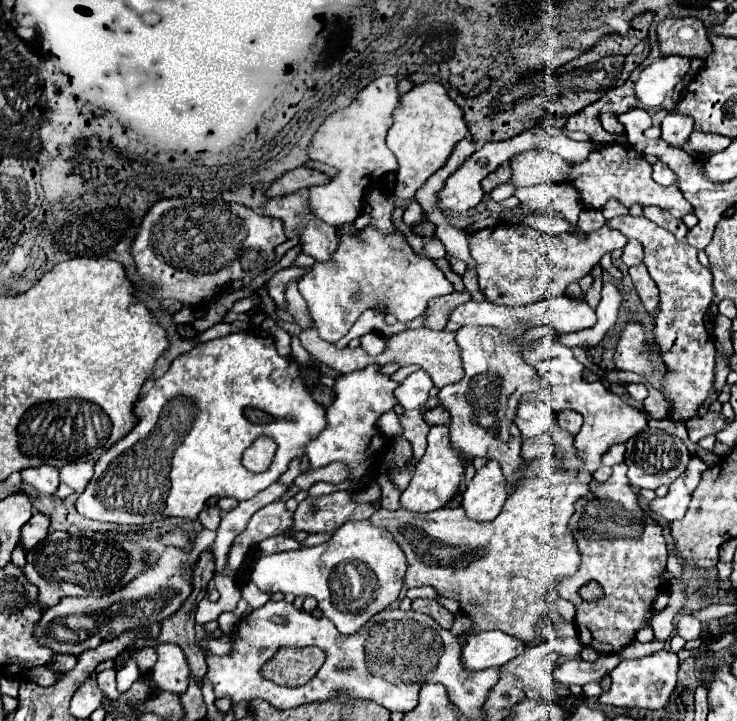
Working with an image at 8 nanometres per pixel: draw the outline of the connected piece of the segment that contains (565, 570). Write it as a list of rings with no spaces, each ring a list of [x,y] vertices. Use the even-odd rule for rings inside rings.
[[[562,428],[548,430],[538,438],[524,438],[520,456],[524,460],[522,478],[508,496],[504,510],[492,522],[470,520],[462,508],[440,508],[426,514],[416,514],[404,508],[394,512],[378,508],[370,522],[392,532],[394,540],[404,550],[408,560],[408,588],[434,586],[440,596],[458,600],[462,610],[474,622],[472,630],[502,630],[510,636],[532,642],[538,638],[538,620],[542,620],[542,616],[552,616],[554,622],[562,620],[548,598],[558,598],[552,582],[560,582],[578,570],[582,556],[568,524],[574,514],[576,500],[590,492],[590,484],[578,482],[578,466],[582,464],[582,458],[574,448],[574,436]],[[554,440],[560,440],[560,452],[554,446]]]

